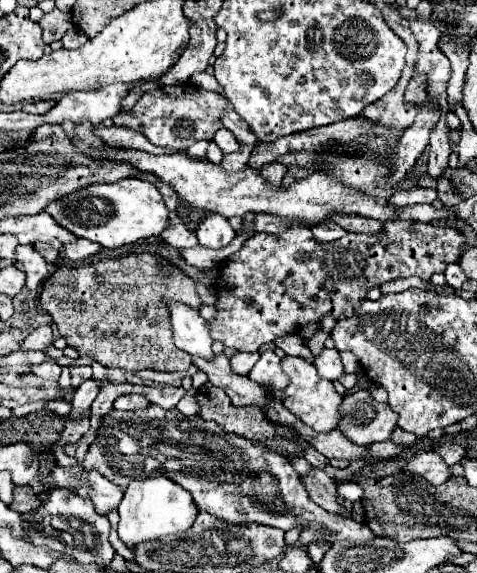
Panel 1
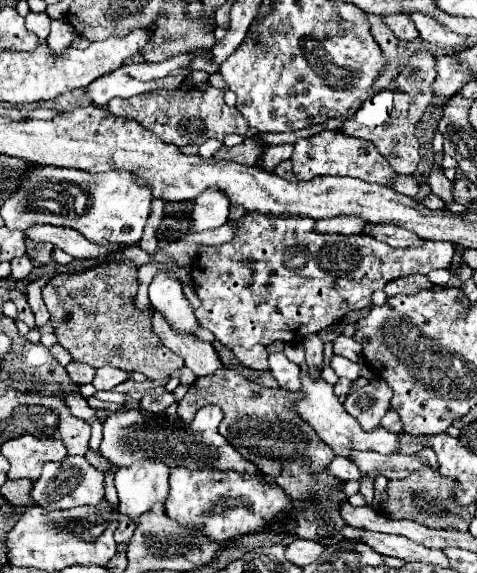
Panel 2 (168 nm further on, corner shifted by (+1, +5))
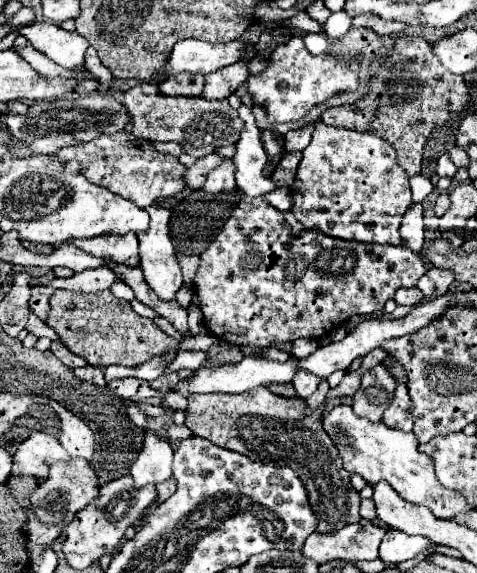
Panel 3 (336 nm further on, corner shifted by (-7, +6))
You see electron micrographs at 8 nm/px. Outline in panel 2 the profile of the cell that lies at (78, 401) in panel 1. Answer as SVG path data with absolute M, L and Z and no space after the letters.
M102 366L102 368L96 370L96 376L94 376L92 384L94 384L96 390L112 390L114 386L118 386L120 382L124 382L128 378L130 378L130 374L120 372L114 366Z

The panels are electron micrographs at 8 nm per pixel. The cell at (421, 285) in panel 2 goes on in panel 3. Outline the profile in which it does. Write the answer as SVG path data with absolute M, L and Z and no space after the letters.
M412 287L412 289L400 289L400 291L396 291L394 301L398 305L418 305L422 301L422 297L424 297L422 291L418 287Z

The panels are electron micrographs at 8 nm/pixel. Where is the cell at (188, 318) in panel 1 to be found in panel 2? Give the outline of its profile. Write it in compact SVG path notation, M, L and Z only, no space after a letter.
M158 272L148 288L150 292L150 302L156 310L160 310L172 326L180 332L190 332L198 328L194 312L188 304L188 300L182 294L182 284L168 272Z

